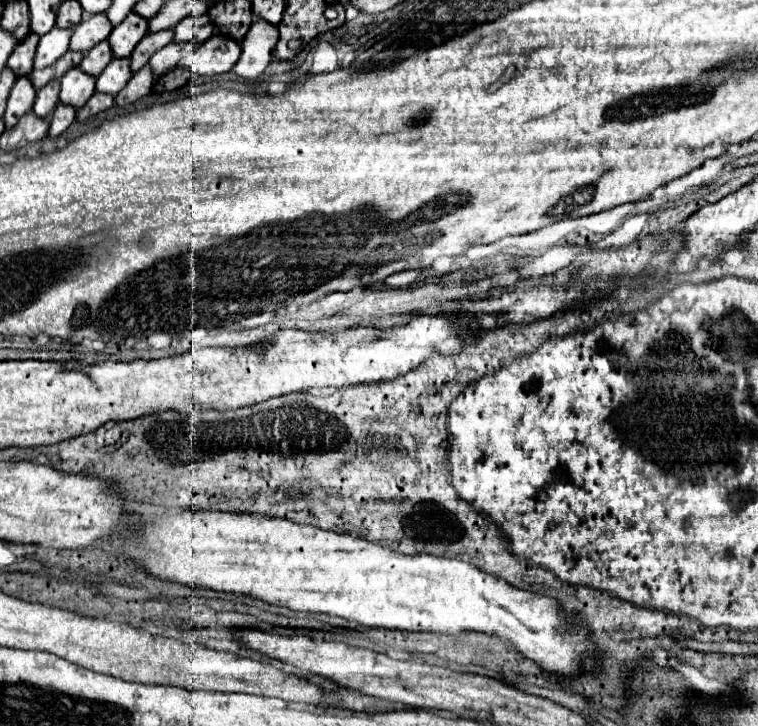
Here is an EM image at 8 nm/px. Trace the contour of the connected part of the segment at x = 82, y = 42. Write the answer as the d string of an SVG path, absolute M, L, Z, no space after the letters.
M105 14L85 16L85 20L75 28L75 32L71 36L69 50L89 52L95 44L99 44L101 40L107 40L111 30L113 30L113 26L109 24Z

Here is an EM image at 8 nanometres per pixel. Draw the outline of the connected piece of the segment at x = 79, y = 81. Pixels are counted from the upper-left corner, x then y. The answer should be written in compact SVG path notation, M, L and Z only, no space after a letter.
M71 68L63 78L61 78L61 92L59 100L63 104L73 106L79 110L95 92L95 78L81 72L79 68Z

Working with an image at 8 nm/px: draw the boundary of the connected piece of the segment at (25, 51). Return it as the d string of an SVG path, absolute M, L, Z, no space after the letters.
M29 34L29 38L25 38L23 42L19 42L19 44L15 46L15 50L11 52L11 56L9 56L9 60L7 60L7 66L15 72L17 78L31 74L37 42L39 42L39 36L37 36L37 34Z

